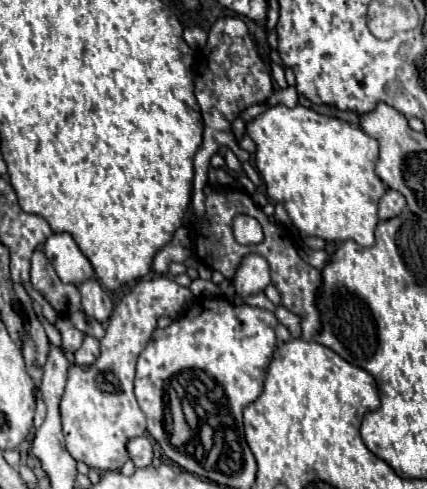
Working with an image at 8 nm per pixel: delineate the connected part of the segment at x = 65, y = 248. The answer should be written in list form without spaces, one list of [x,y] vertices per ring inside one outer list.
[[[51,234],[43,244],[43,252],[51,264],[55,264],[55,272],[65,284],[79,286],[85,280],[95,278],[91,262],[69,234]]]

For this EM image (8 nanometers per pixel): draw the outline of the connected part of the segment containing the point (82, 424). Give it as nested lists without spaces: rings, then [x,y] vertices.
[[[157,276],[153,280],[139,280],[137,286],[127,296],[123,296],[123,300],[115,306],[115,310],[109,318],[109,326],[105,330],[105,338],[101,340],[101,356],[97,358],[97,362],[93,366],[77,366],[75,364],[69,368],[65,394],[61,398],[61,418],[63,418],[63,434],[65,434],[65,442],[67,442],[67,452],[75,460],[81,460],[89,468],[97,468],[101,472],[119,470],[129,460],[127,442],[131,438],[145,434],[145,414],[139,408],[135,394],[133,394],[137,356],[149,344],[153,330],[157,328],[157,320],[163,316],[167,316],[167,318],[181,316],[189,308],[191,302],[193,302],[193,292],[189,288],[179,286],[169,276]]]

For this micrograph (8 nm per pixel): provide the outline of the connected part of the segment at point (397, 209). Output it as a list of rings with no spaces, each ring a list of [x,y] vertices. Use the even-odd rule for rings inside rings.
[[[389,188],[379,202],[379,218],[381,220],[391,220],[391,218],[399,216],[405,210],[405,206],[407,206],[405,196]]]

